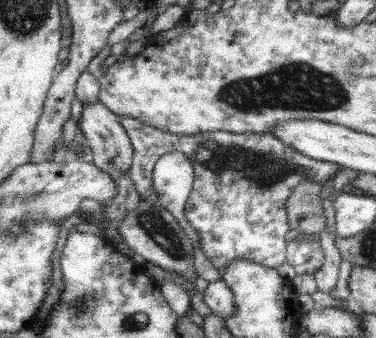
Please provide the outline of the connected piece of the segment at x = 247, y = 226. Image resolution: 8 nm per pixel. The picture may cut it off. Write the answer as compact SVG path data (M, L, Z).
M121 116L119 121L126 128L126 133L130 135L130 141L136 151L134 164L132 164L132 181L140 192L142 201L155 201L154 170L158 160L164 154L173 151L184 152L194 162L196 179L186 204L186 217L191 226L197 230L202 251L216 269L226 268L234 262L234 259L239 258L255 261L274 269L286 263L289 243L286 234L291 229L286 205L290 196L294 194L296 185L301 180L316 180L329 186L330 181L340 170L340 166L336 164L300 155L294 147L282 143L272 132L236 133L218 130L206 134L178 136L131 116Z

